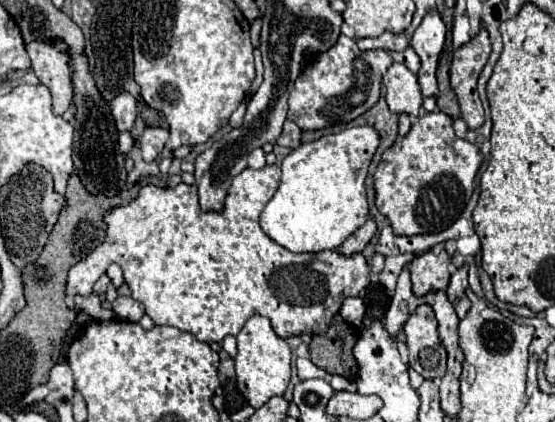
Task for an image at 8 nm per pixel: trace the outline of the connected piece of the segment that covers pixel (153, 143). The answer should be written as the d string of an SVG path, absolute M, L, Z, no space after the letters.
M147 126L143 136L141 136L141 142L139 142L143 160L145 162L157 160L159 154L163 152L163 148L165 148L167 138L169 138L169 132L165 128L151 128L151 126Z

